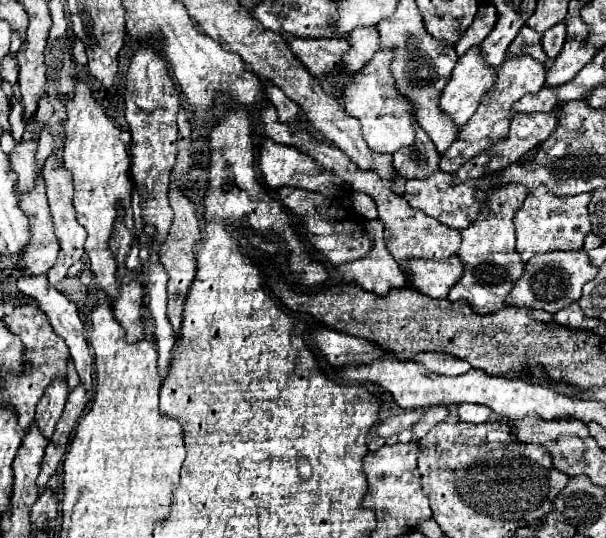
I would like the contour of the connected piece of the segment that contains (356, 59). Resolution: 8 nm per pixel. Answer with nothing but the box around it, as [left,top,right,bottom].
[341,27,379,75]

